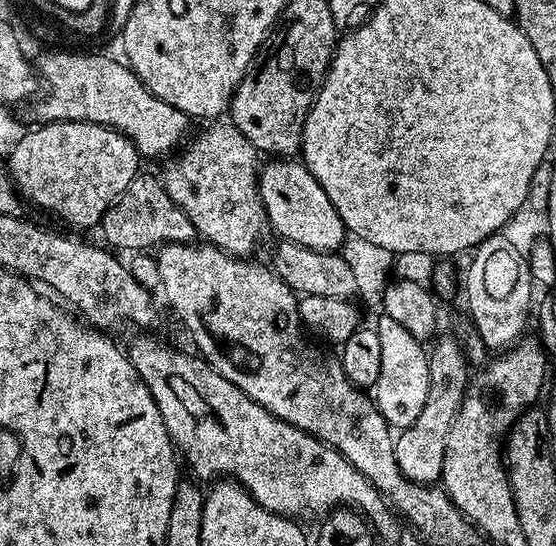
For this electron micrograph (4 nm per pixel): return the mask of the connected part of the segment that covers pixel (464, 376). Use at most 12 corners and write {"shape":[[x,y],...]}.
{"shape":[[457,338],[432,342],[430,387],[415,423],[396,434],[399,471],[440,482],[447,431],[471,366]]}

